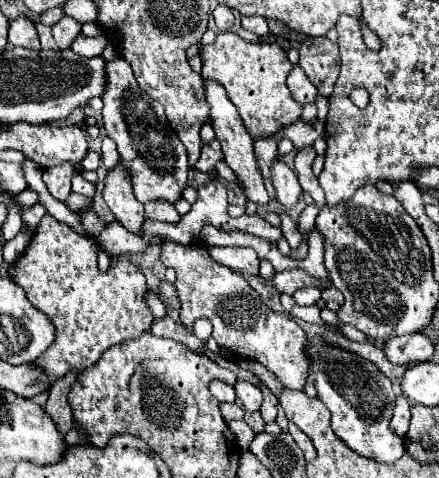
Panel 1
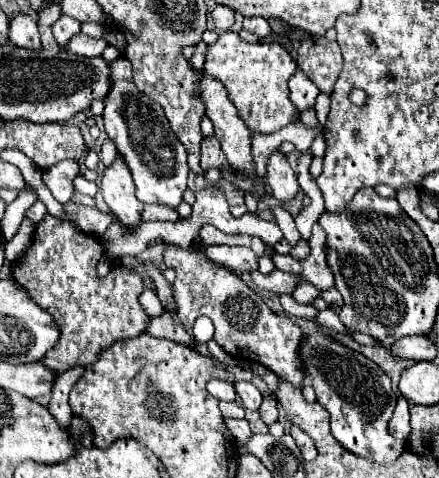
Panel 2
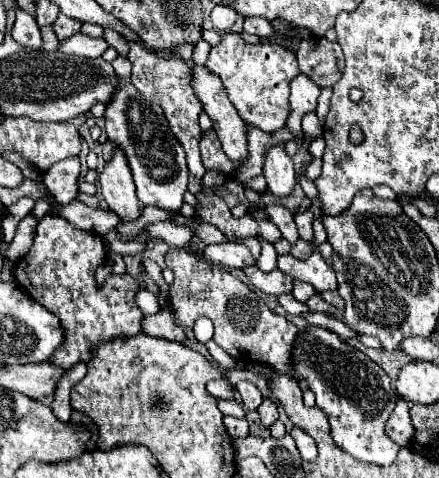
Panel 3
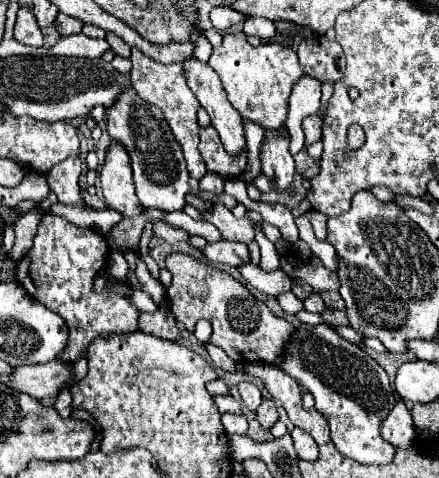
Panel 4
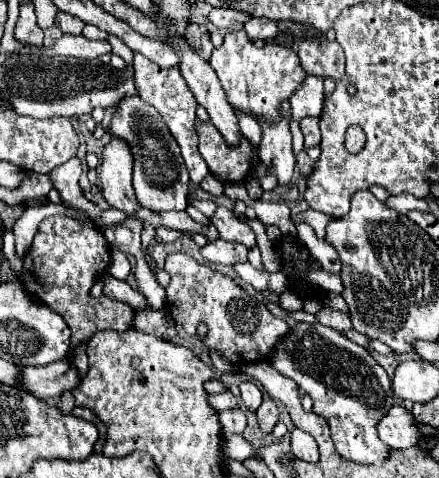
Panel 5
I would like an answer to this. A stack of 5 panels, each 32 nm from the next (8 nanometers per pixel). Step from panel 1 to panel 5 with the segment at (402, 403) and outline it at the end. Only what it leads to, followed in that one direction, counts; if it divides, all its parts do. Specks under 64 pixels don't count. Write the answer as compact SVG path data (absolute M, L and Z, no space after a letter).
M402 404L390 408L386 418L380 420L378 432L380 438L392 448L410 448L420 440L420 432L414 424L414 418Z

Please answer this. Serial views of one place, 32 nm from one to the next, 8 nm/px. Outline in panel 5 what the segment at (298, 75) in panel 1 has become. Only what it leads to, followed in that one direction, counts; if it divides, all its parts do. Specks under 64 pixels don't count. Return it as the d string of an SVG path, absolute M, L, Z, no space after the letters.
M306 76L304 82L290 96L290 132L292 132L292 148L298 154L304 148L304 134L300 130L300 120L306 116L320 116L324 104L324 88L322 80L316 76Z

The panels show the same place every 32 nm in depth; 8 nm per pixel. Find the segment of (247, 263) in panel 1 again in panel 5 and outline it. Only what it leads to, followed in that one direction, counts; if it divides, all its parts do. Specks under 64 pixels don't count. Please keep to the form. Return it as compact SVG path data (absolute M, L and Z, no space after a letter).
M216 240L216 242L208 242L200 252L202 252L202 256L210 264L228 264L228 266L234 266L238 262L246 262L248 248L244 244L238 244L238 242Z

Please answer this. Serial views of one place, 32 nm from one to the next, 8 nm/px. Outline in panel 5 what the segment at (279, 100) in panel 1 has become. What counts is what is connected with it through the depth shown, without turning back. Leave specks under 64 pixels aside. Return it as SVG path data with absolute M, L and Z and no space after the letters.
M244 30L230 32L224 36L224 44L214 48L210 56L210 66L218 74L222 88L228 96L228 102L256 118L258 122L278 124L282 118L282 102L294 94L298 84L306 78L306 72L300 68L298 56L292 48L284 48L278 44L266 44L264 48L256 48Z

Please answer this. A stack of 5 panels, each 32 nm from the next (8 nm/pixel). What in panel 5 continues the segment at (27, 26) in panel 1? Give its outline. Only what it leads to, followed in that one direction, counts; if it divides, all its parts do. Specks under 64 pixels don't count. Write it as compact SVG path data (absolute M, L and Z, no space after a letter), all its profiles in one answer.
M26 2L20 6L20 16L16 22L16 40L22 44L30 44L30 46L42 46L42 30L36 24L36 14L34 14L34 4Z

